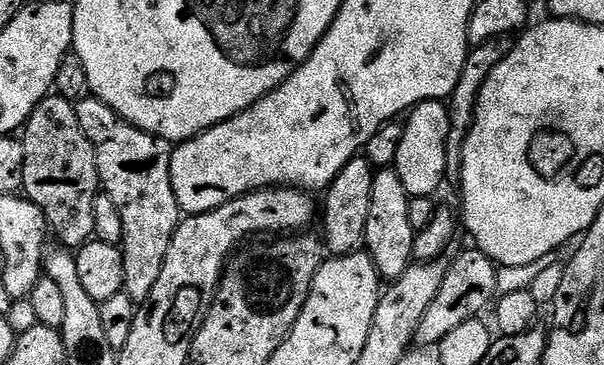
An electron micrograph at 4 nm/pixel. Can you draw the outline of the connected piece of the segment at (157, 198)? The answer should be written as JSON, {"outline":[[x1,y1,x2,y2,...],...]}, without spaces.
{"outline":[[81,98,75,108,82,132,92,141,96,153,103,193,108,194,110,200,118,204,118,212,122,212,123,293,143,304,150,292,154,292,154,284,158,284,162,264,166,264,166,252,170,252,170,240,174,240,174,232,182,221,182,211,170,180,173,143,125,122,101,98]]}

